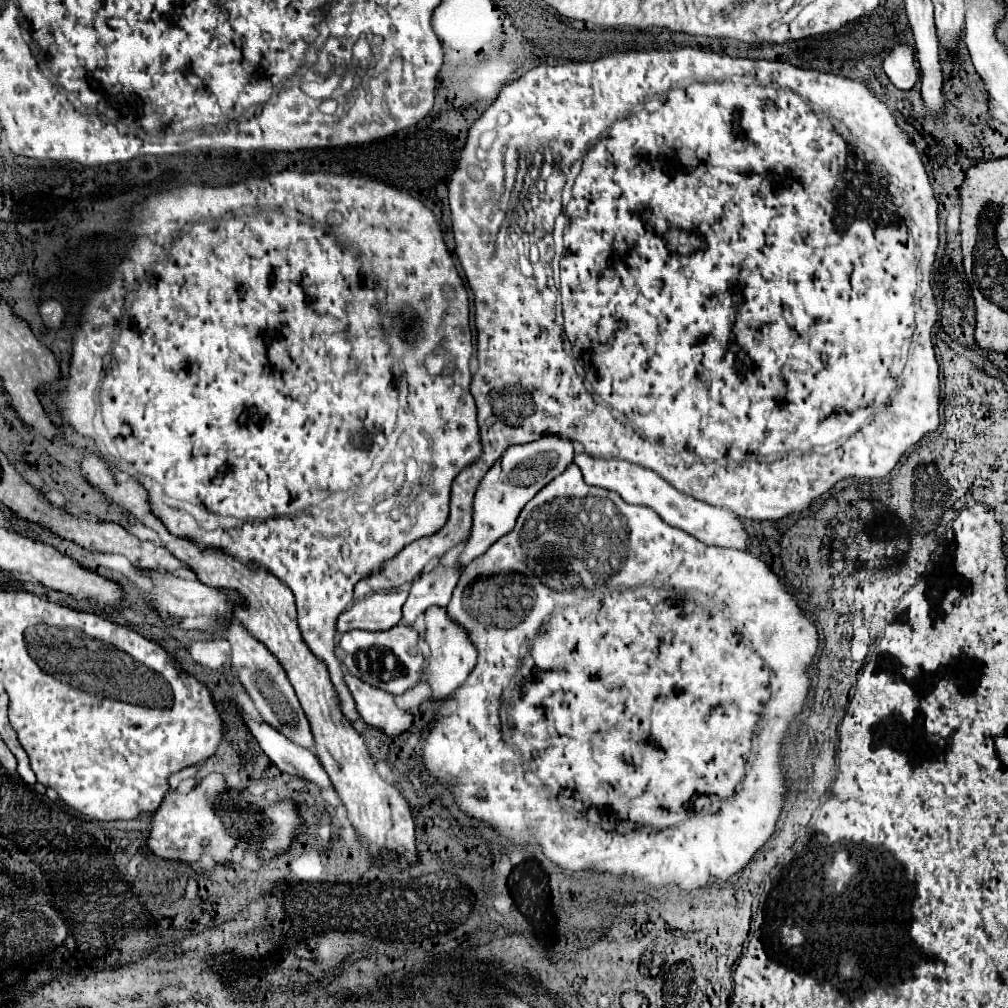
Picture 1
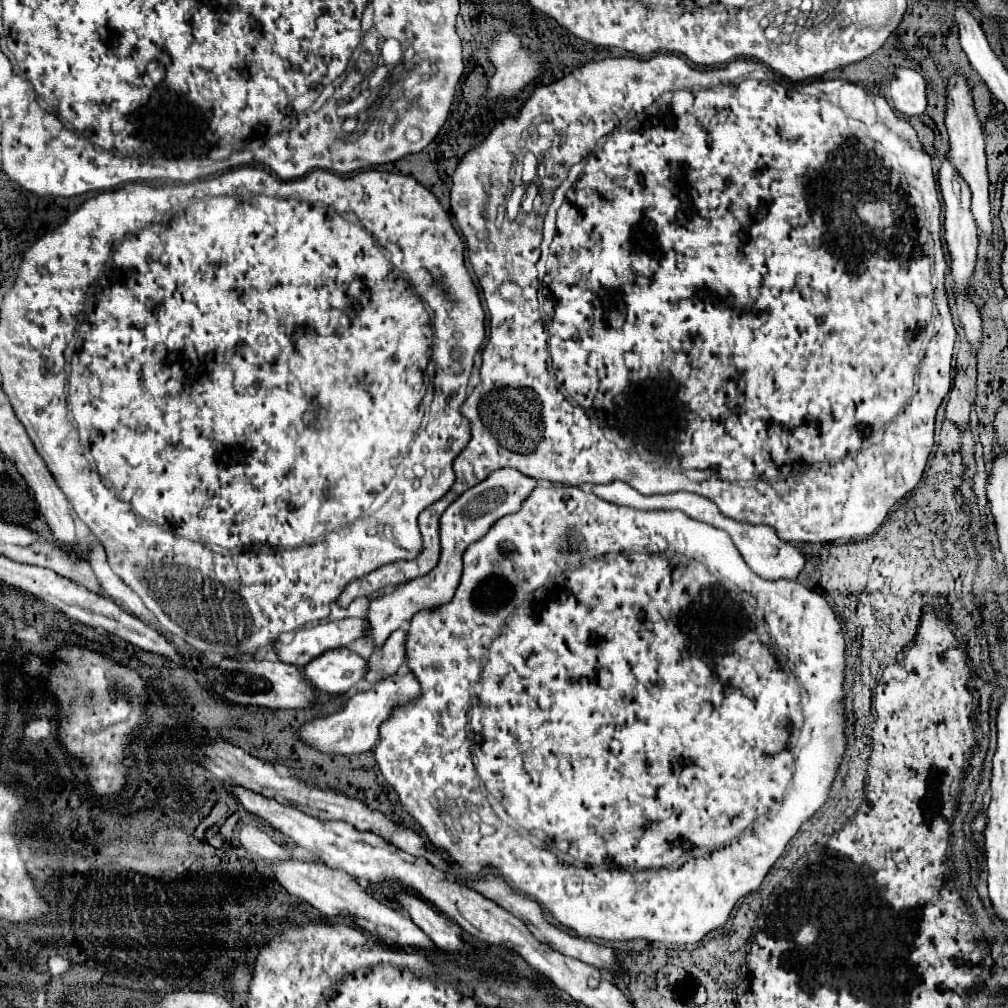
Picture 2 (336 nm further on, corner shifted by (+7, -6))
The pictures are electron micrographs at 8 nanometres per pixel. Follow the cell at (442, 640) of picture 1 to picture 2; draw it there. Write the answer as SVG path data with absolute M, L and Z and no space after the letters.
M397 672L379 680L371 690L357 692L349 698L347 706L327 718L317 718L305 724L299 732L299 738L321 750L321 752L335 752L335 754L359 754L371 750L379 740L379 726L393 714L395 708L409 704L413 698L419 698L419 682L415 682L415 674L411 672Z

